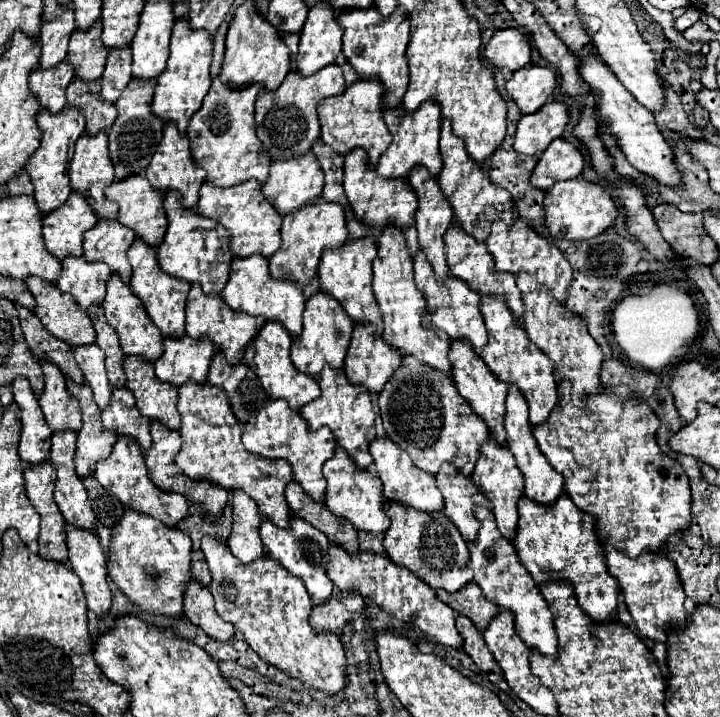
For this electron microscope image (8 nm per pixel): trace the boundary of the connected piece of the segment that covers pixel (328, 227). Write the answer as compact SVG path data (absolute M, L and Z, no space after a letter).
M316 198L312 204L290 212L282 222L282 246L270 258L270 274L272 278L292 278L300 286L308 284L318 272L318 260L324 248L338 248L348 240L346 230L346 214L338 202L328 202L324 198Z

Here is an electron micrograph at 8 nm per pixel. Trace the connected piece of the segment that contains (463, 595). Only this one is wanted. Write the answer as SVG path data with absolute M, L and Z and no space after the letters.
M476 582L466 584L460 592L454 592L454 594L444 592L444 590L436 590L436 596L444 604L452 606L458 614L468 616L476 624L478 630L484 630L490 624L490 620L498 614L496 604L492 604L490 600L484 598L484 594L480 592L480 586Z

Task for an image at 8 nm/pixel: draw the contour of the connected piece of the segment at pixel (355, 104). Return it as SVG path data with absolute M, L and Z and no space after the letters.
M356 80L346 88L344 94L322 100L318 108L318 118L322 126L320 138L342 156L346 156L352 148L362 146L370 154L370 164L376 166L378 158L390 146L392 140L380 112L380 92L384 92L384 88L380 88L376 80Z

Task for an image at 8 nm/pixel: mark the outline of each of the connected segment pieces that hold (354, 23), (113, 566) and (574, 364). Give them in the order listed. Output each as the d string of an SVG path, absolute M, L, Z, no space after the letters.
M396 6L392 16L380 16L376 8L368 8L368 12L340 12L338 24L344 28L344 54L348 62L356 68L360 78L378 76L384 84L384 106L396 108L402 102L402 96L408 86L408 60L406 46L410 40L410 24L404 8Z
M126 510L112 532L108 576L142 612L178 616L182 614L184 586L192 578L190 554L192 540L186 532L168 528L166 524L160 524L160 520L144 516L142 512Z
M518 272L516 276L518 288L522 292L524 300L524 328L528 332L530 342L534 342L552 362L556 362L556 378L568 378L572 382L572 398L574 404L580 404L584 408L582 396L584 394L596 394L602 390L600 384L600 364L602 364L602 350L596 344L596 340L588 334L588 328L580 316L576 316L572 310L568 310L562 302L552 298L552 294L536 284L534 276L528 276L528 272Z

